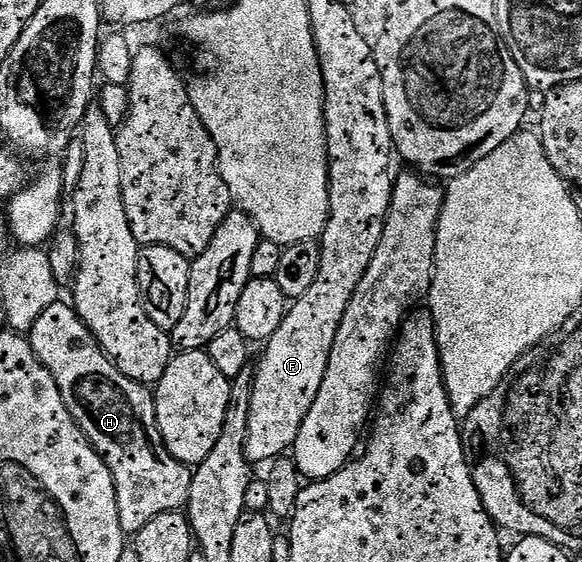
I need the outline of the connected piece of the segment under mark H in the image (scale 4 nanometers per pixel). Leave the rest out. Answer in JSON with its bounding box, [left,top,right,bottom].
[30,302,193,534]

